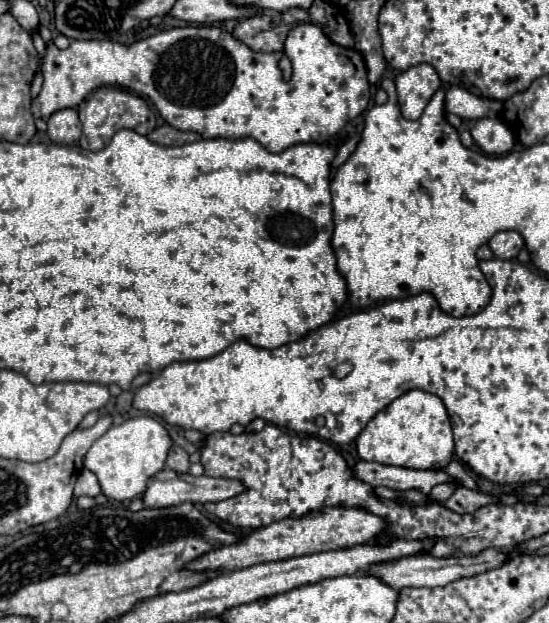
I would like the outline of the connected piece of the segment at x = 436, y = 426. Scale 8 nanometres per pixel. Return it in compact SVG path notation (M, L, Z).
M410 390L380 410L356 438L362 460L414 470L442 470L454 456L452 426L442 400L424 390Z

